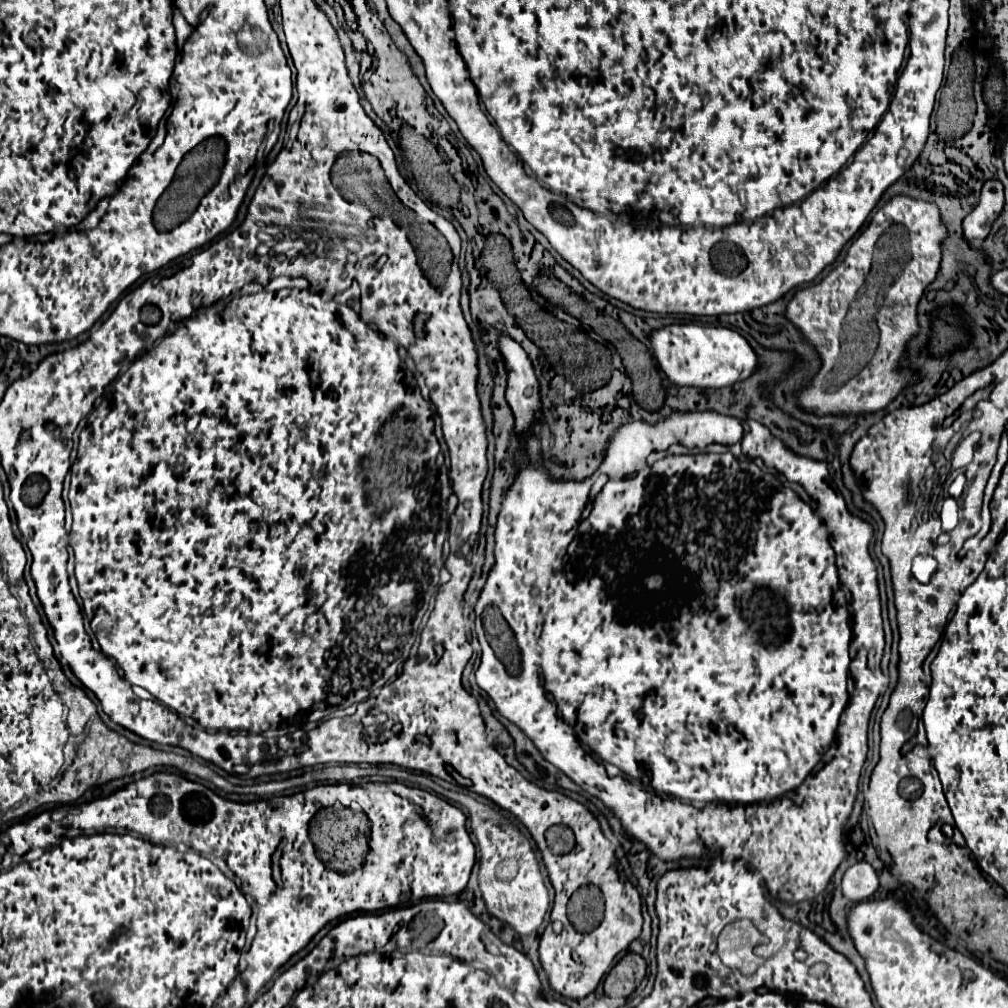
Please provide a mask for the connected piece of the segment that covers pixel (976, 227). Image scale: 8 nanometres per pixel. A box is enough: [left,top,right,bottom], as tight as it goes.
[963,180,1005,240]

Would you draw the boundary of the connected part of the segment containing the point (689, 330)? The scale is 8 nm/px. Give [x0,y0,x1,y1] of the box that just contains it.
[647,323,761,388]

